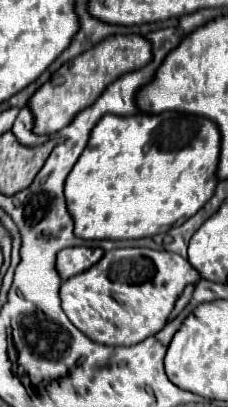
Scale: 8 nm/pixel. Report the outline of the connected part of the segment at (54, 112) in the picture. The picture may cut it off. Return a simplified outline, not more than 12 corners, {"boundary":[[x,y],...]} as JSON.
{"boundary":[[139,34],[109,36],[29,98],[33,132],[65,128],[111,82],[151,60]]}

